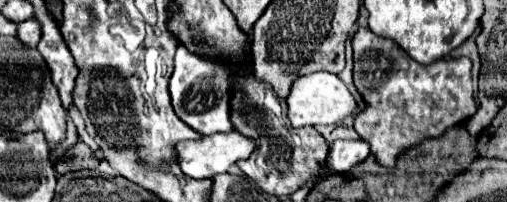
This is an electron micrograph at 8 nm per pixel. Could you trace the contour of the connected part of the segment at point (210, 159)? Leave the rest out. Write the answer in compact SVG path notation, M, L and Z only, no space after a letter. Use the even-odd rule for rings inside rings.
M231 131L215 133L201 141L181 141L175 149L183 173L193 179L205 179L227 173L233 163L247 159L255 151L255 141Z

